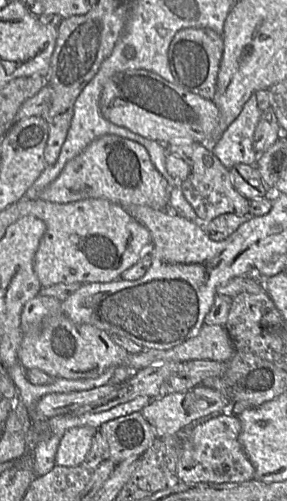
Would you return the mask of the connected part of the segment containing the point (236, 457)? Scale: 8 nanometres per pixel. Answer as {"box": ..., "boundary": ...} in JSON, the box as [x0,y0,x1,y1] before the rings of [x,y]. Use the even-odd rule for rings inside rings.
{"box":[176,413,255,484],"boundary":[[[220,413],[191,430],[177,463],[176,473],[185,484],[240,483],[254,479],[255,469],[239,442],[241,423],[232,413]]]}

